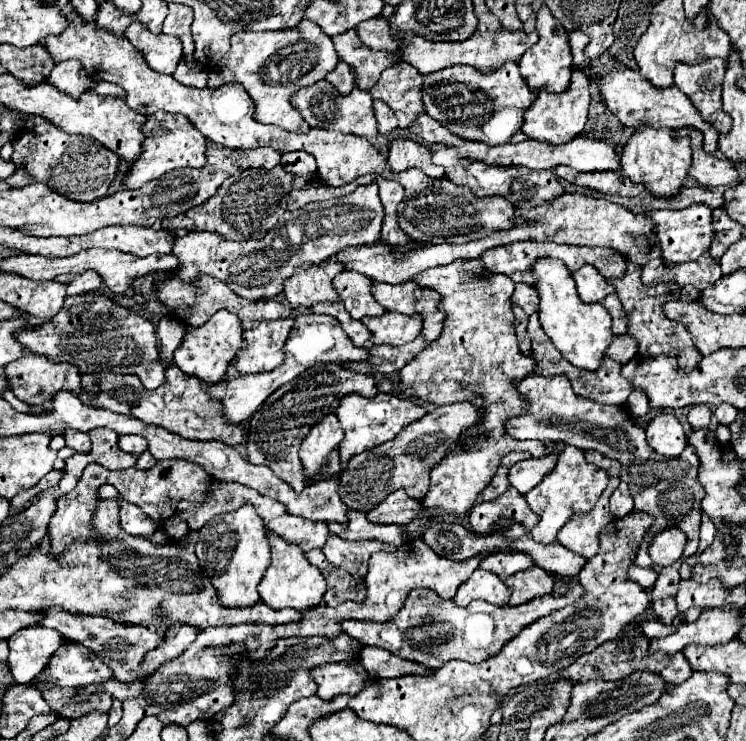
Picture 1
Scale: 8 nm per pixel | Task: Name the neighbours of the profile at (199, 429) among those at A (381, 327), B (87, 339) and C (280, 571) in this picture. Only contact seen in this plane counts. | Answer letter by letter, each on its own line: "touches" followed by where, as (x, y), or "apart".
A: apart
B: touches (137, 377)
C: apart

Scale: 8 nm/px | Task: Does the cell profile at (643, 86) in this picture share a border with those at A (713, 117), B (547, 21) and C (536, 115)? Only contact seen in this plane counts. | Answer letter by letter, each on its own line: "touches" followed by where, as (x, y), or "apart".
A: touches (696, 109)
B: touches (569, 49)
C: touches (582, 70)

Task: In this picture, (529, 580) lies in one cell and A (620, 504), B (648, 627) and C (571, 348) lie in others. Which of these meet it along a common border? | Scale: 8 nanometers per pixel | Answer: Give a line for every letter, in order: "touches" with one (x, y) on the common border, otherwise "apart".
A: apart
B: apart
C: apart

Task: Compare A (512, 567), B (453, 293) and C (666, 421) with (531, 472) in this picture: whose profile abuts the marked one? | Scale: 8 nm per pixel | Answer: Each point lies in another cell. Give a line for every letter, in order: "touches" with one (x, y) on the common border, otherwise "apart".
A: apart
B: touches (541, 457)
C: apart

